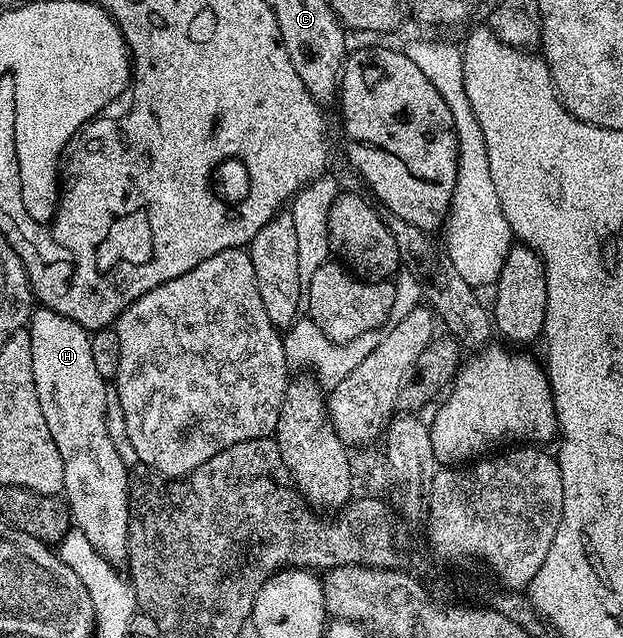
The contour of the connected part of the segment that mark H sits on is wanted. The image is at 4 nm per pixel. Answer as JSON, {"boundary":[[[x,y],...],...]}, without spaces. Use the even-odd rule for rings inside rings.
{"boundary":[[[37,306],[33,310],[27,324],[26,330],[30,337],[30,361],[34,365],[34,389],[38,393],[38,405],[42,405],[42,417],[46,417],[46,425],[50,425],[50,437],[54,437],[54,445],[58,445],[58,453],[62,457],[62,469],[64,470],[64,489],[63,498],[66,500],[66,506],[70,512],[71,522],[75,530],[86,535],[86,538],[92,543],[94,549],[106,559],[106,561],[115,565],[124,565],[128,561],[128,479],[130,471],[124,468],[124,459],[120,456],[120,451],[116,448],[116,443],[112,440],[112,435],[108,432],[108,399],[110,403],[110,387],[106,380],[98,373],[93,362],[91,352],[90,335],[84,327],[69,317],[64,317],[60,313],[52,312],[50,308]]]}

